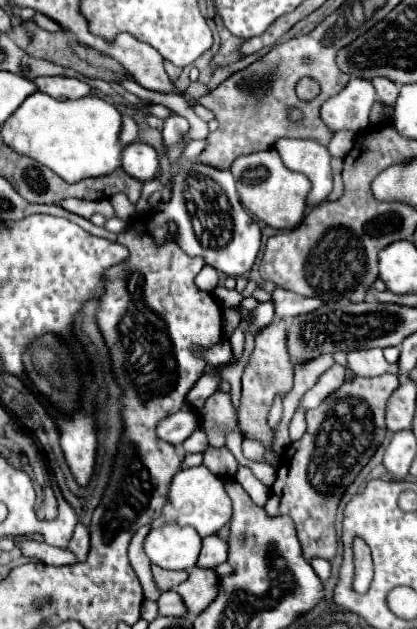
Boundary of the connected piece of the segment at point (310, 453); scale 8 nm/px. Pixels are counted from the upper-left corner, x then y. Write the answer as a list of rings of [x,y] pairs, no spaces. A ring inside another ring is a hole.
[[[382,374],[376,378],[354,378],[354,382],[344,384],[340,390],[328,396],[328,400],[320,408],[306,414],[306,434],[310,434],[312,438],[302,438],[298,444],[286,448],[282,464],[278,468],[278,478],[272,486],[276,508],[272,512],[270,500],[264,508],[268,516],[290,516],[294,520],[306,562],[314,558],[324,558],[328,562],[334,560],[338,552],[338,538],[334,528],[338,504],[346,488],[370,462],[384,440],[386,404],[396,386],[398,376],[394,374]]]

